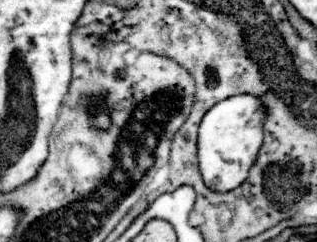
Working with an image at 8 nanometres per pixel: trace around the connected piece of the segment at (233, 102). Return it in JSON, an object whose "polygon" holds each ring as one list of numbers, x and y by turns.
{"polygon":[[249,93,223,99,205,113,199,127,197,155,203,181,209,189,225,193,239,187,247,179,247,173,257,159,259,147,263,145,265,119,267,119,265,103,261,101,261,97]]}

